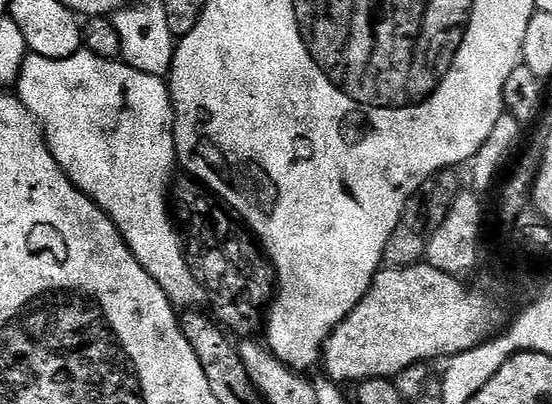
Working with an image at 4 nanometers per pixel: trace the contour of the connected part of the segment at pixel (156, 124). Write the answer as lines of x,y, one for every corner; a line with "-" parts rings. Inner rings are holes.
81,50
61,60
29,55
21,67
19,86
20,101
39,120
48,149
64,173
112,219
142,270
162,286
177,309
192,310
203,305
200,303
206,300
204,287
184,257
184,242
170,215
172,167
175,169
178,161
169,81
162,76
142,74
142,70
134,70
119,59
103,60

